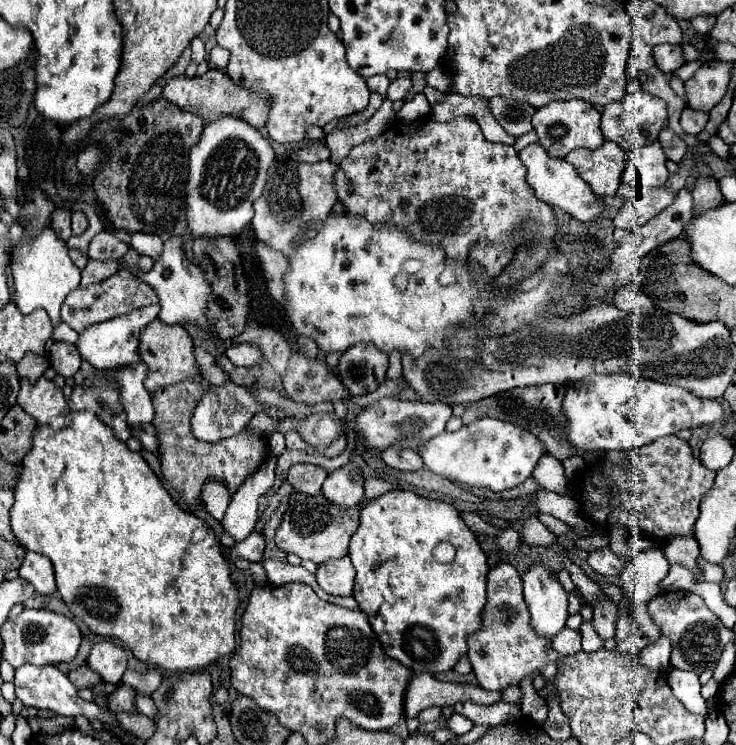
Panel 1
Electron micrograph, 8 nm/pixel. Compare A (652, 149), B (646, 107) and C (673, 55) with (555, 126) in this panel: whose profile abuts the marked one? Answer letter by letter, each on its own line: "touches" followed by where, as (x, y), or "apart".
A: apart
B: touches (600, 127)
C: apart

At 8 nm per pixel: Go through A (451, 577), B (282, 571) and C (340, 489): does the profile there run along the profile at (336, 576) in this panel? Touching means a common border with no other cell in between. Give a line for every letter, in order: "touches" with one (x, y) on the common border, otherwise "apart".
A: touches (355, 573)
B: touches (321, 586)
C: apart

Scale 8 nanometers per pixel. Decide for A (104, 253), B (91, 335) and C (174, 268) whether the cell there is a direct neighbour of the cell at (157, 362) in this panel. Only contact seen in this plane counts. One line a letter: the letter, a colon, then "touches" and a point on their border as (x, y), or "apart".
A: apart
B: touches (139, 337)
C: touches (167, 323)

